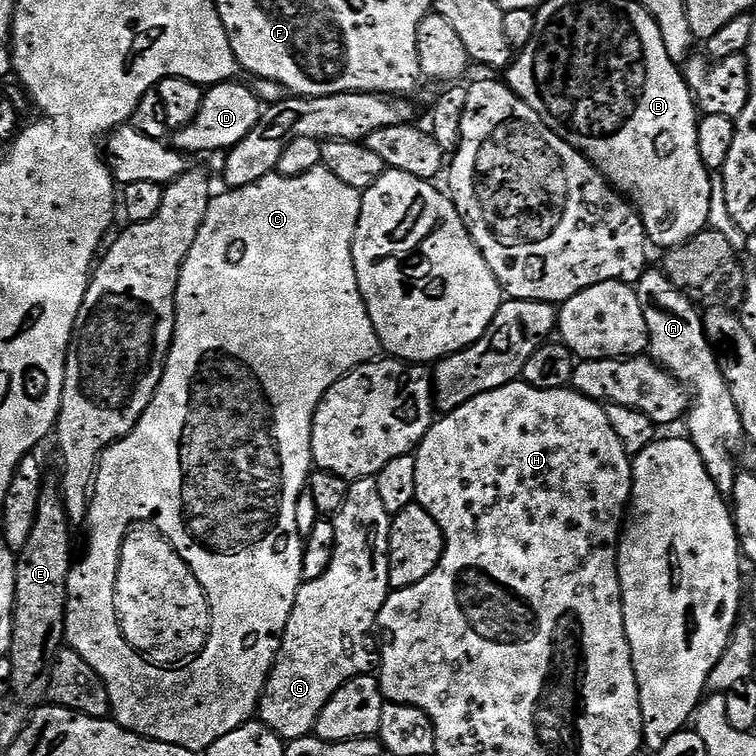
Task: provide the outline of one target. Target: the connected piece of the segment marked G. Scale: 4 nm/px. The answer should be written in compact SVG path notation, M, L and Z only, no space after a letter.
M374 478L367 480L354 480L349 483L348 493L346 494L346 503L342 505L342 510L338 510L332 525L336 531L336 541L334 542L334 558L330 558L330 566L326 570L326 574L322 574L322 578L314 578L313 580L304 580L301 583L298 594L294 598L294 610L290 610L290 618L286 622L286 630L280 639L280 649L276 655L276 660L272 663L272 669L268 675L266 686L260 695L260 707L258 709L258 719L261 724L265 724L270 730L274 730L274 734L278 734L281 740L287 742L297 740L303 736L309 735L316 727L316 719L318 714L322 714L322 706L326 706L326 702L330 702L330 698L334 698L334 694L346 682L350 682L350 678L358 678L375 673L378 668L378 640L372 637L372 631L377 631L378 625L376 619L382 610L382 606L386 602L389 594L388 583L390 582L390 562L388 561L388 543L390 542L390 526L392 525L392 516L386 510L382 498L378 494L378 482Z

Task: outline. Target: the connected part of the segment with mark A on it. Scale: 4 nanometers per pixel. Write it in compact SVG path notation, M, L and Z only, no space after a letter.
M645 271L642 279L634 285L638 302L642 302L642 314L646 314L650 355L690 390L687 435L698 450L714 486L718 486L720 492L730 494L734 490L738 471L738 453L746 440L738 406L734 406L730 386L726 386L716 349L704 333L701 309L668 281L663 271L652 271Z

